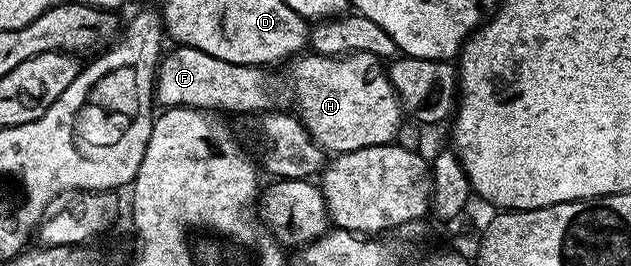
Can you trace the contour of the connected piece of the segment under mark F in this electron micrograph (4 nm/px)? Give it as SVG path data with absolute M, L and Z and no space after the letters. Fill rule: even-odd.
M181 45L176 50L161 57L156 71L153 97L160 102L161 107L194 107L203 110L226 110L246 114L248 112L266 112L271 109L270 96L266 92L264 84L264 70L259 66L230 64L229 61L220 60L218 57L210 56L209 53L194 49L193 46Z

